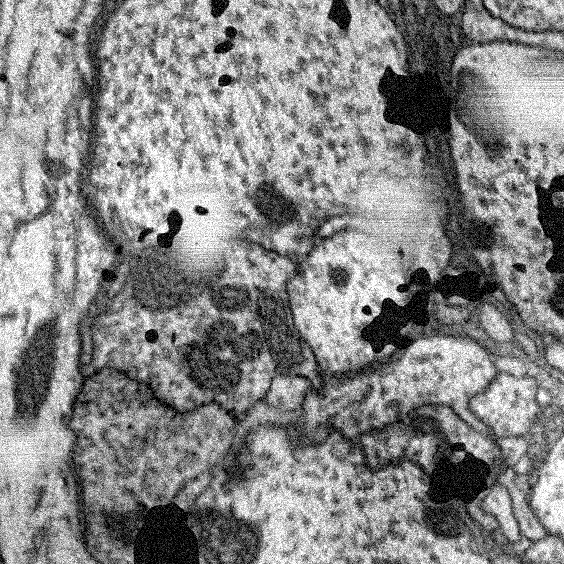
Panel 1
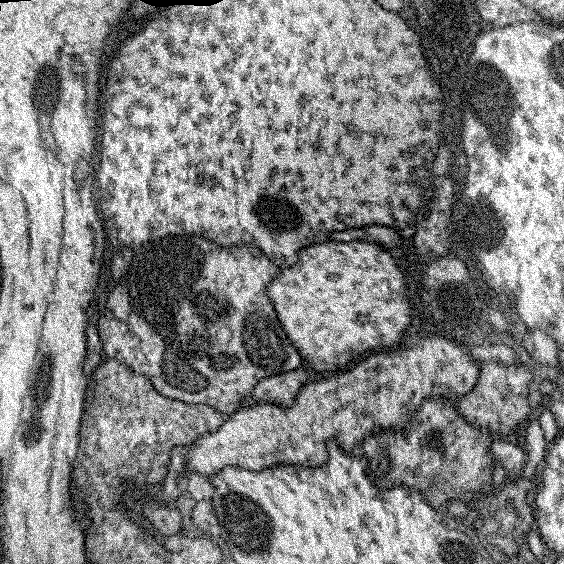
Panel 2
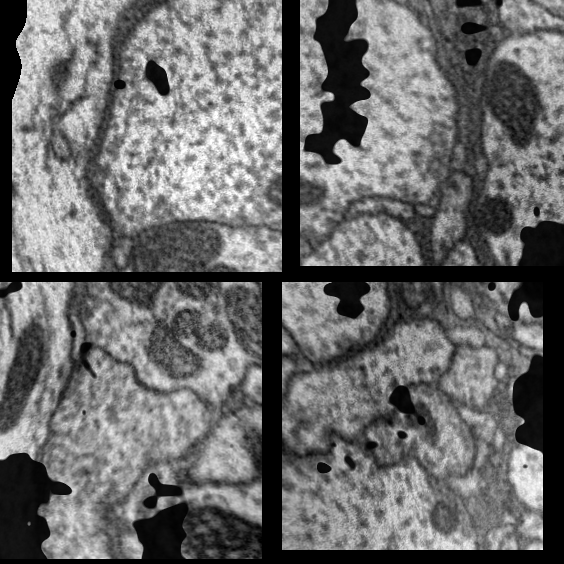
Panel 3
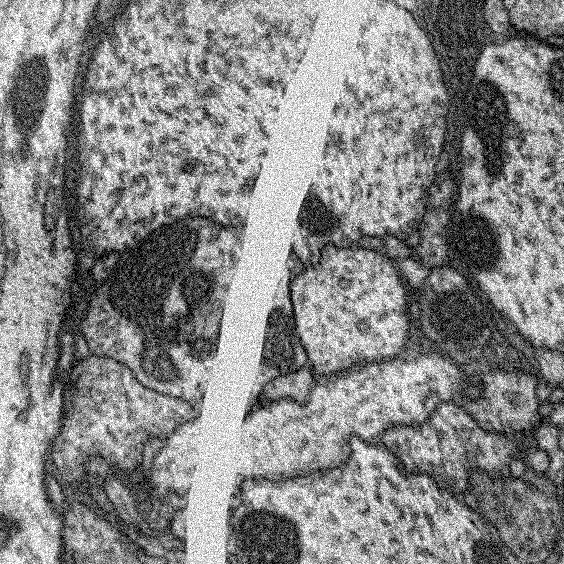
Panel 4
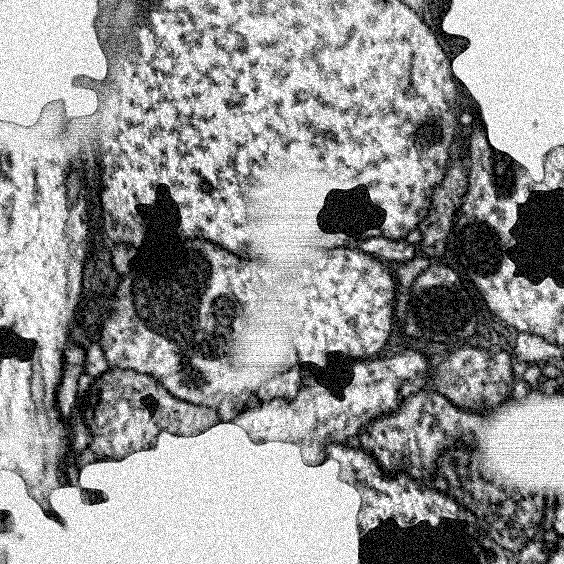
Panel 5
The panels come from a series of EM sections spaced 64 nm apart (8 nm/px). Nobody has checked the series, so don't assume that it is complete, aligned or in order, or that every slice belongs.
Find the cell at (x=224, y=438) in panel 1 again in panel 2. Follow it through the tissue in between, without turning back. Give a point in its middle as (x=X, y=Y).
(x=129, y=431)

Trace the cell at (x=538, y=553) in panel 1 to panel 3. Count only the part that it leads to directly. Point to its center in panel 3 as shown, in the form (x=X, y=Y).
(x=534, y=526)

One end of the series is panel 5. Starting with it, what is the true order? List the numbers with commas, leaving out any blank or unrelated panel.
5, 4, 2, 3, 1

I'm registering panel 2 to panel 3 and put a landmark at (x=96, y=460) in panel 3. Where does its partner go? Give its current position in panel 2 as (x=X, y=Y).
(x=131, y=463)

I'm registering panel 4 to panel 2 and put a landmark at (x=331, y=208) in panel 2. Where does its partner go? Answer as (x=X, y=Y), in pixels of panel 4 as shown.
(x=351, y=210)

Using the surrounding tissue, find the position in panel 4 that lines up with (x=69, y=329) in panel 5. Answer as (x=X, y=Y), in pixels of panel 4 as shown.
(x=56, y=325)

